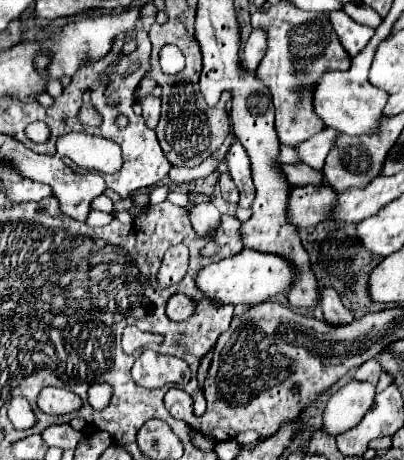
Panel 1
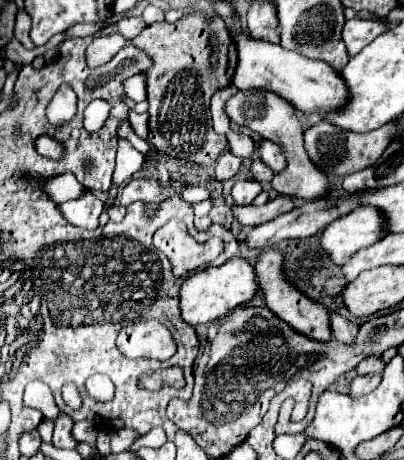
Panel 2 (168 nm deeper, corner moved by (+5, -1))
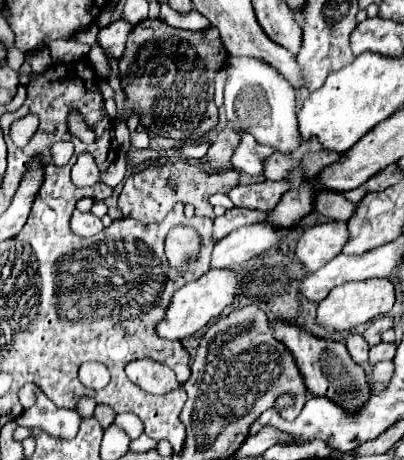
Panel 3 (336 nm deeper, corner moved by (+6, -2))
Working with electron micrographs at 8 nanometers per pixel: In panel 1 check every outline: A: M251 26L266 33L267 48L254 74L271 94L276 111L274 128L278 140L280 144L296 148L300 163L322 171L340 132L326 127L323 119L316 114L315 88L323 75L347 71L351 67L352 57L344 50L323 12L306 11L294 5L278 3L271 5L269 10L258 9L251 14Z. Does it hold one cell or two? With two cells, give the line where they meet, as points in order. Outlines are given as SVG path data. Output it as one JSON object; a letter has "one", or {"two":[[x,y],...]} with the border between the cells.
{"A":{"two":[[325,128],[300,142],[295,147]]}}

